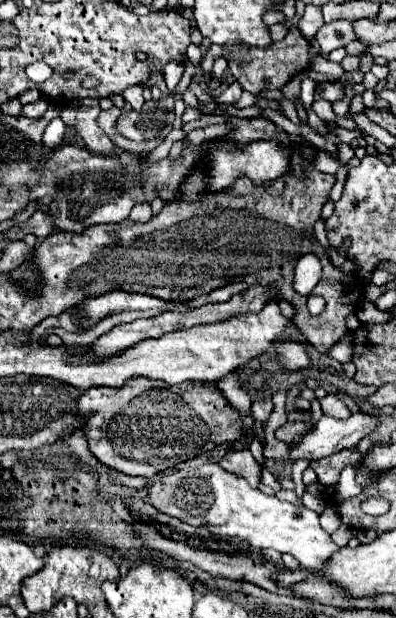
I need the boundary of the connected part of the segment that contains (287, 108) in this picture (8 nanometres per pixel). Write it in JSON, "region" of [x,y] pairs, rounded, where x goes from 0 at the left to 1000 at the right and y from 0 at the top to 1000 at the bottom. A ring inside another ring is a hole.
{"region":[[[702,160],[702,167],[712,175],[715,184],[732,193],[742,201],[760,202],[763,197],[753,189],[745,170],[722,160]]]}

